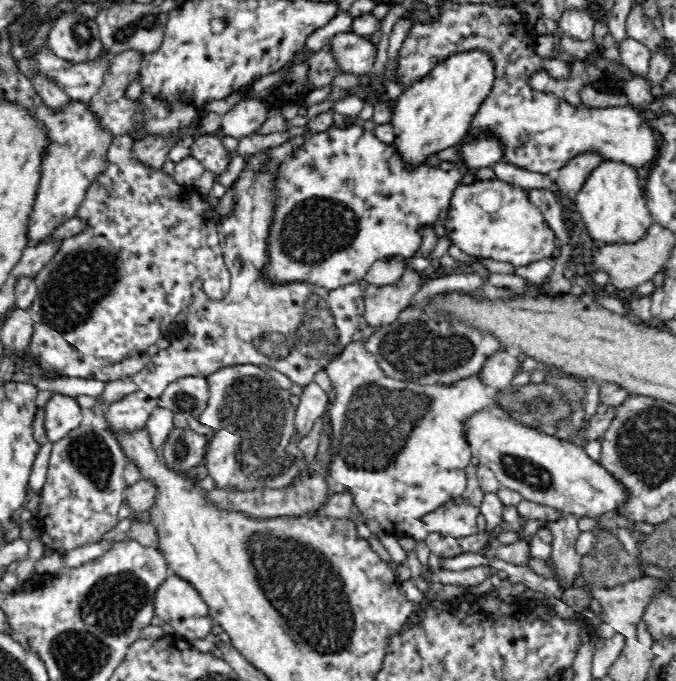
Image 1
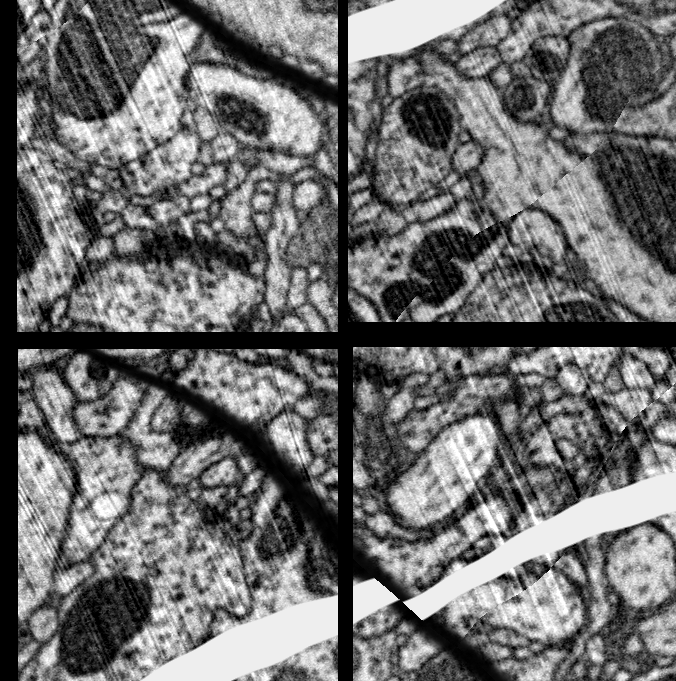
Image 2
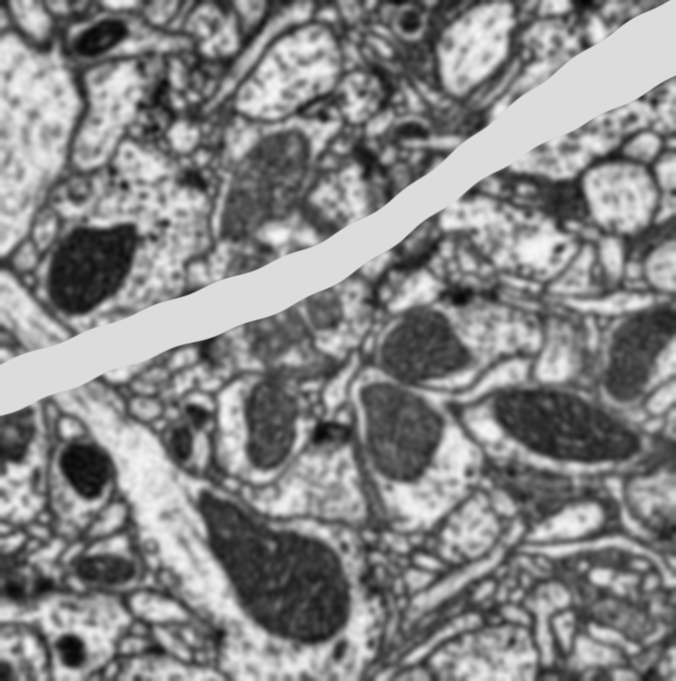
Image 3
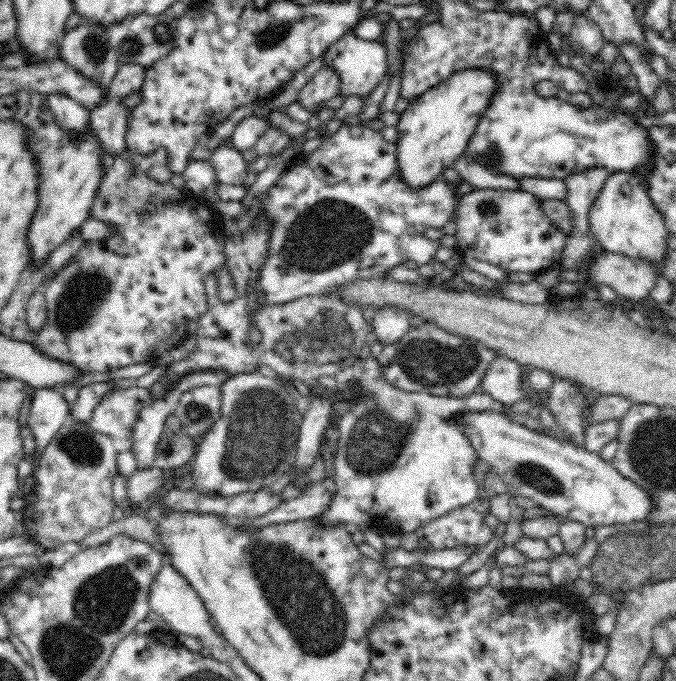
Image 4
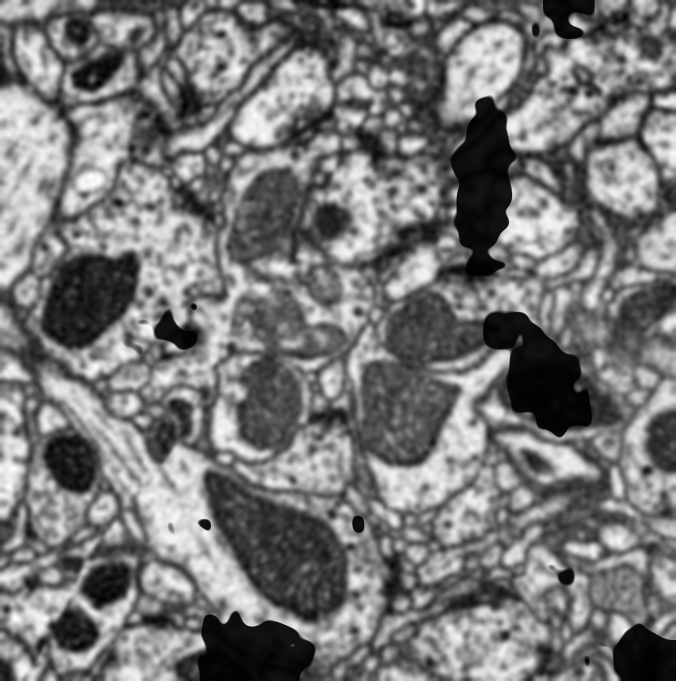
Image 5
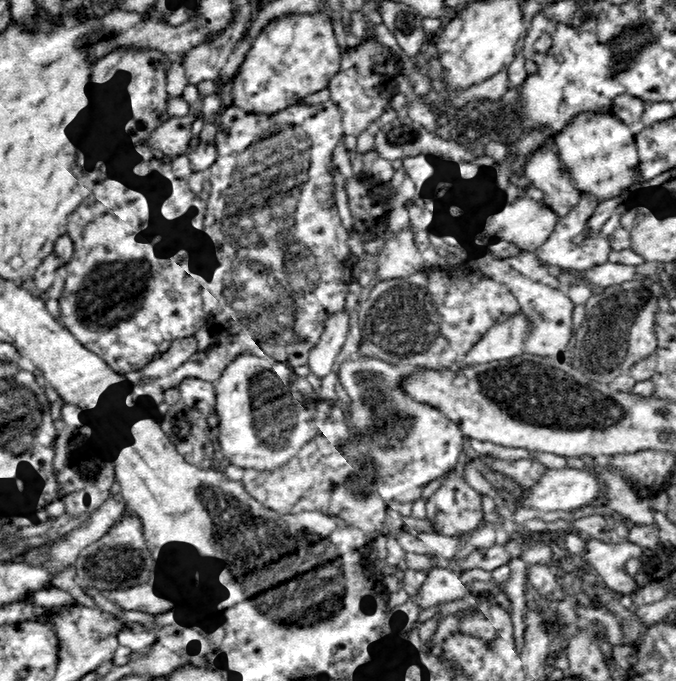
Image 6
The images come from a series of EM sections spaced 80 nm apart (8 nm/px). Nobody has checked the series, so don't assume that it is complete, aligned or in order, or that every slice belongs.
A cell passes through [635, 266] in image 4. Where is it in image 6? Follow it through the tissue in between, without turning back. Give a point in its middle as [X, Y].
[659, 237]

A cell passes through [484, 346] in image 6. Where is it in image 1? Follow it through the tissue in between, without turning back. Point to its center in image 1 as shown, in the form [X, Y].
[399, 450]

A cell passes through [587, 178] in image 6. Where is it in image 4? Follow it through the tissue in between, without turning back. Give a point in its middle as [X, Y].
[624, 219]

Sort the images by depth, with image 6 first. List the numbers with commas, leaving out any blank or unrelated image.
6, 3, 5, 2, 1, 4

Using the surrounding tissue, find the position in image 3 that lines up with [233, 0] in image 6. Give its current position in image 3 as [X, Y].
[240, 3]

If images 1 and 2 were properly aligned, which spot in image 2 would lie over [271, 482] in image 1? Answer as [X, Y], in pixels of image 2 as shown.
[640, 105]

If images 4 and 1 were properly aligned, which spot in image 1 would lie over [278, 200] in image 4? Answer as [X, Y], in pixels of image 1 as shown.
[268, 194]

